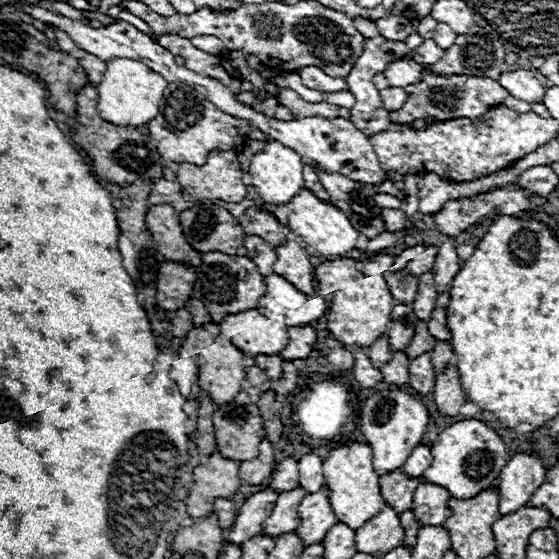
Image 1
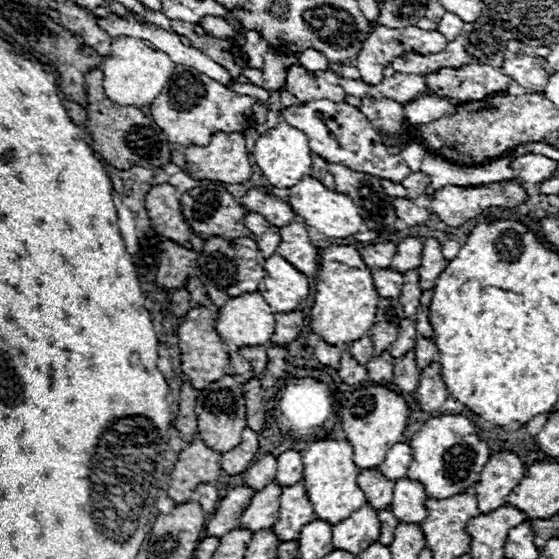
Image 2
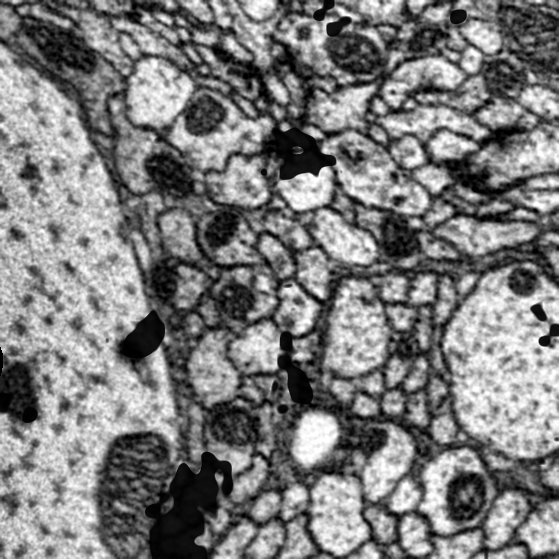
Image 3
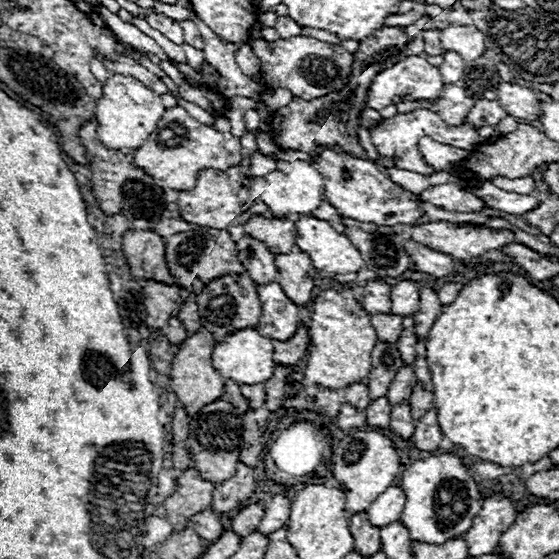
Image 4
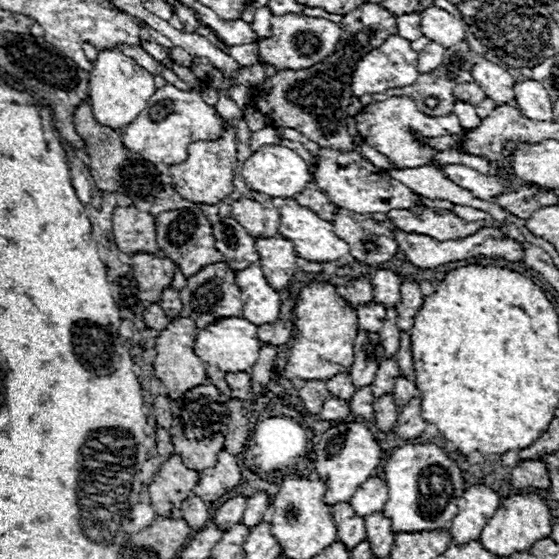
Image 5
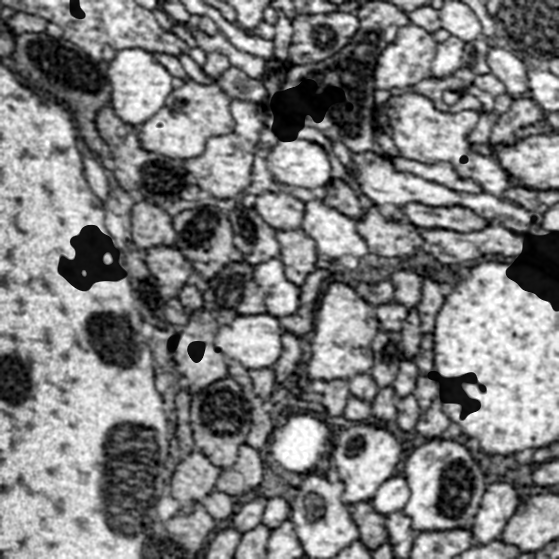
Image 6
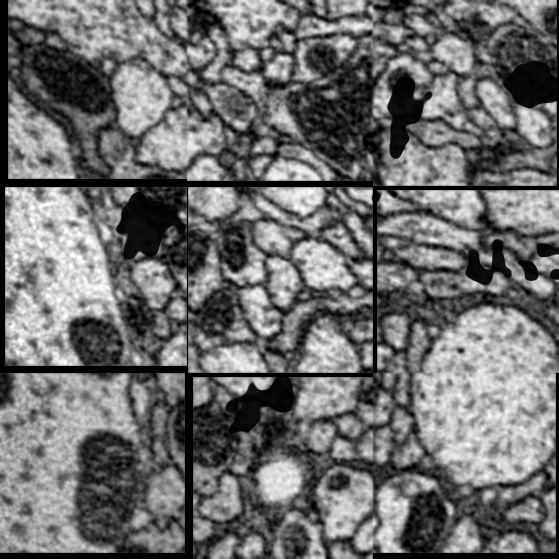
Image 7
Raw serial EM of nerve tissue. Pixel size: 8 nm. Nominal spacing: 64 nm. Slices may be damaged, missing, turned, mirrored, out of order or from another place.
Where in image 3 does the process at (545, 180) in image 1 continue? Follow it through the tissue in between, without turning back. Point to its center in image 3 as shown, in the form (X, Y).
(543, 202)

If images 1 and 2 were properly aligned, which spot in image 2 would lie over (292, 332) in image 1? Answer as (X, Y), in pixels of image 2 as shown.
(278, 321)

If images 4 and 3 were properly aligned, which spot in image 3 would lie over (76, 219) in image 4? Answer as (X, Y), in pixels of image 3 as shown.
(105, 198)

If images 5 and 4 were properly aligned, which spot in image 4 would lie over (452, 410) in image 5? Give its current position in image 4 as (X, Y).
(466, 427)

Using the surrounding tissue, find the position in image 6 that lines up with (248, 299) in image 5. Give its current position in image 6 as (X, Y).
(270, 294)

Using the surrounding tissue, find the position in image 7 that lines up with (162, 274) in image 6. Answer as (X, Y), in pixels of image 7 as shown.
(152, 289)

